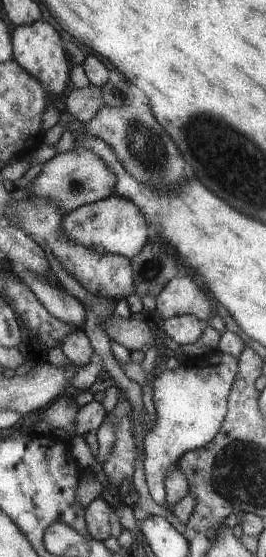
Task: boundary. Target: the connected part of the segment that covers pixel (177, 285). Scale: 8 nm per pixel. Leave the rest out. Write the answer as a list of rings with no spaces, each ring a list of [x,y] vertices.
[[[184,269],[158,295],[156,310],[163,319],[191,314],[206,323],[207,319],[216,315],[213,302],[207,298],[205,289],[197,285],[193,273]]]

